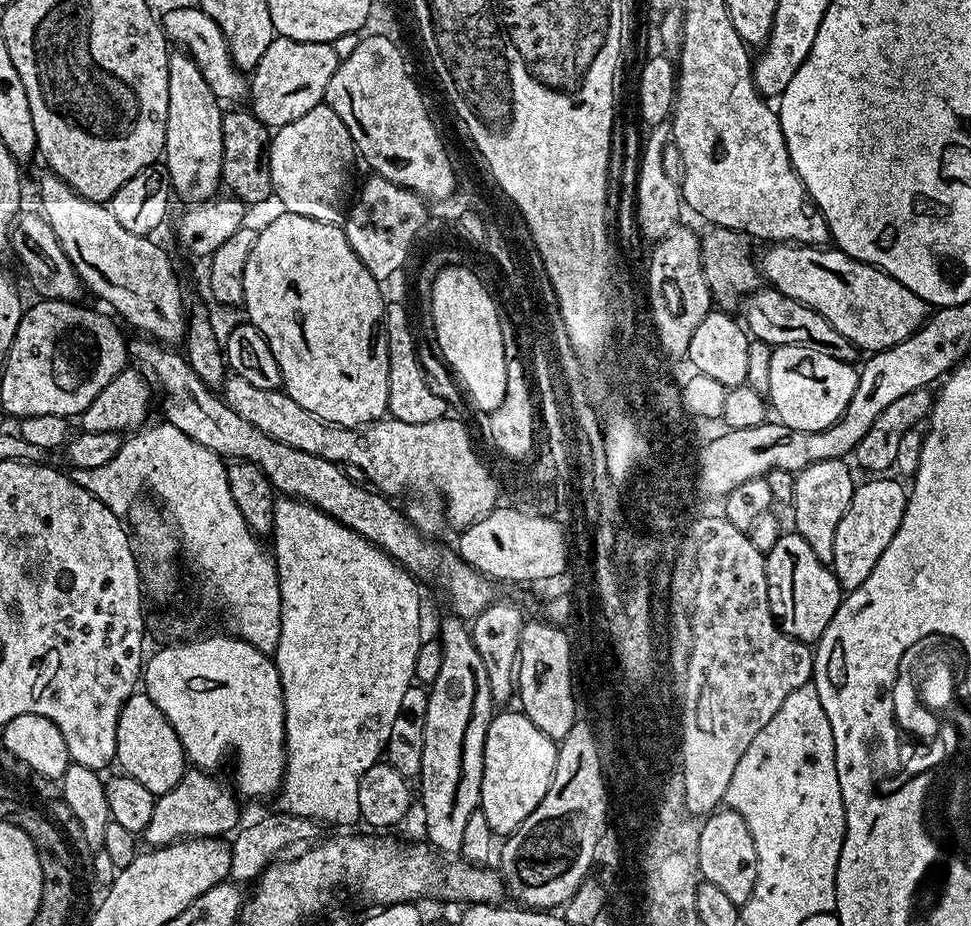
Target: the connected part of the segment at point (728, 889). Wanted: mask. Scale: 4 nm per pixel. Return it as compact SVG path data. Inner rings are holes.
M717 810L701 823L700 830L698 866L702 879L706 882L714 882L714 886L720 887L730 897L730 902L734 902L737 906L742 906L754 894L754 882L758 878L758 850L754 846L750 826L746 826L742 814L731 810Z

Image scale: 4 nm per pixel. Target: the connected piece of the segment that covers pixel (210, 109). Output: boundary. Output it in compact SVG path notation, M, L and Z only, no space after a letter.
M183 50L168 54L168 109L166 138L162 153L177 197L186 202L211 200L221 191L222 181L222 111L221 101L206 83L193 56Z

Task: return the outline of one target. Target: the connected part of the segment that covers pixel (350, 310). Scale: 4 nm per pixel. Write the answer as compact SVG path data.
M281 211L263 229L256 233L256 245L250 250L250 258L246 258L246 270L242 274L242 290L244 299L242 301L243 311L246 313L247 323L254 325L266 338L270 350L274 350L274 358L278 358L280 367L280 379L283 391L287 392L298 406L310 410L319 420L327 424L337 424L339 428L358 428L371 424L374 420L385 419L388 411L388 347L386 346L386 334L384 333L384 309L386 299L380 293L381 281L376 280L362 266L358 254L350 246L343 227L338 224L327 224L318 222L314 218L306 218L302 214L290 214Z

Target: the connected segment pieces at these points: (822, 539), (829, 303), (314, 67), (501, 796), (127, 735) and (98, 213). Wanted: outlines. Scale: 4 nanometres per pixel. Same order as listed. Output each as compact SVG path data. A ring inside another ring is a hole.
M843 459L814 462L803 468L801 472L795 473L793 482L790 510L792 510L792 520L796 523L793 524L794 531L826 565L831 565L834 558L834 530L838 528L838 522L842 522L842 514L846 514L850 506L854 487L853 469L851 467L848 469L844 463Z
M776 242L765 248L768 249L765 250L764 257L759 257L758 260L763 279L777 292L786 294L786 298L794 298L800 304L810 306L810 310L818 310L818 314L822 314L822 318L826 318L826 322L830 322L830 326L834 326L838 334L842 334L857 349L865 348L865 353L880 352L902 342L907 336L915 334L930 315L930 305L918 298L918 294L902 286L902 282L898 282L893 276L887 276L873 264L855 260L835 246Z
M282 35L266 46L266 54L250 76L250 111L275 130L302 118L314 106L325 103L324 92L341 64L342 58L332 44L298 42Z
M500 710L493 715L492 720L488 723L486 730L486 742L484 743L484 769L482 770L482 790L480 791L480 807L478 809L482 814L486 814L486 822L490 822L490 830L493 834L500 838L507 838L520 827L522 822L526 822L526 818L530 818L530 814L534 814L534 810L538 806L538 802L542 802L542 798L546 798L546 790L550 790L550 782L554 778L554 766L556 765L556 749L557 741L552 740L546 734L542 734L542 730L538 730L538 726L534 726L534 722L530 722L530 718L524 715L523 711L504 712L508 710Z
M137 690L124 703L122 714L118 718L118 742L116 743L115 763L120 764L119 771L123 775L138 778L138 782L142 782L142 786L146 786L146 790L153 792L156 797L161 796L164 792L174 790L174 786L178 786L178 782L183 778L186 771L184 744L180 740L183 740L181 733L176 732L174 726L170 726L166 714L162 710L158 710L158 706L148 696L147 691Z
M51 170L45 171L45 176L37 182L36 188L40 191L39 207L42 215L54 230L58 242L62 242L62 250L66 250L66 258L70 258L74 270L80 275L81 285L87 291L89 288L98 299L105 300L125 325L133 324L140 331L137 333L165 346L179 345L186 336L186 299L180 293L180 280L172 269L171 258L155 244L155 239L130 234L130 230L125 230L116 221L114 214L110 214L108 207L82 198L61 176L55 176Z

